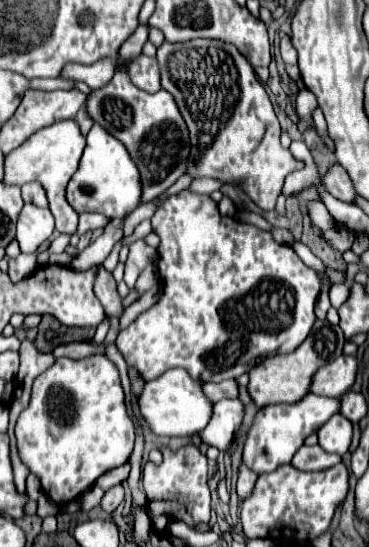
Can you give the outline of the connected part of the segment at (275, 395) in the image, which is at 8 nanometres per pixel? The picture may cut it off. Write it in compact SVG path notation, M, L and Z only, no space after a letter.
M315 321L309 337L293 351L293 353L281 353L277 357L265 357L265 361L259 361L253 369L249 369L249 385L247 393L253 399L257 407L265 407L271 403L295 403L303 395L309 393L311 375L325 363L333 361L335 357L343 355L345 335L341 333L339 325L331 325L329 321Z

